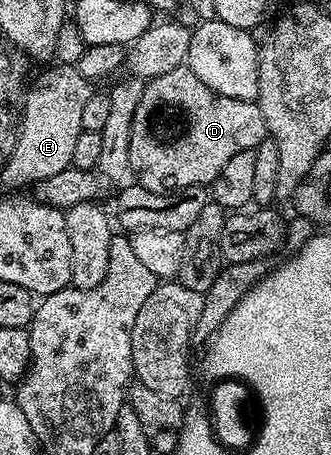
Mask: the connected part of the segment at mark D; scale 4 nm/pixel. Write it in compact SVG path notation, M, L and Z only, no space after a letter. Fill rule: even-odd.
M182 65L172 72L149 79L143 85L140 104L132 120L130 168L137 185L157 194L181 192L190 186L209 187L216 176L220 176L220 168L224 168L236 152L255 150L267 136L264 112L260 112L257 101L220 95Z

